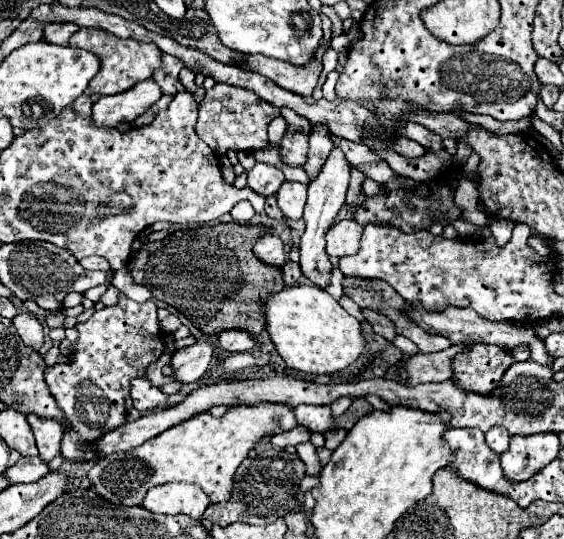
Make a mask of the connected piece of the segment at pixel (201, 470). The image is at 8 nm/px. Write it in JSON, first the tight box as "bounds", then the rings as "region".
{"bounds":[87,404,297,506],"region":[[[257,404],[257,406],[231,406],[225,416],[213,418],[209,412],[185,420],[161,436],[155,436],[133,448],[131,452],[115,452],[99,458],[87,472],[93,490],[115,506],[139,506],[149,488],[165,482],[193,482],[203,488],[213,504],[231,496],[233,476],[237,466],[249,450],[265,436],[285,432],[297,426],[293,410],[285,404]]]}

